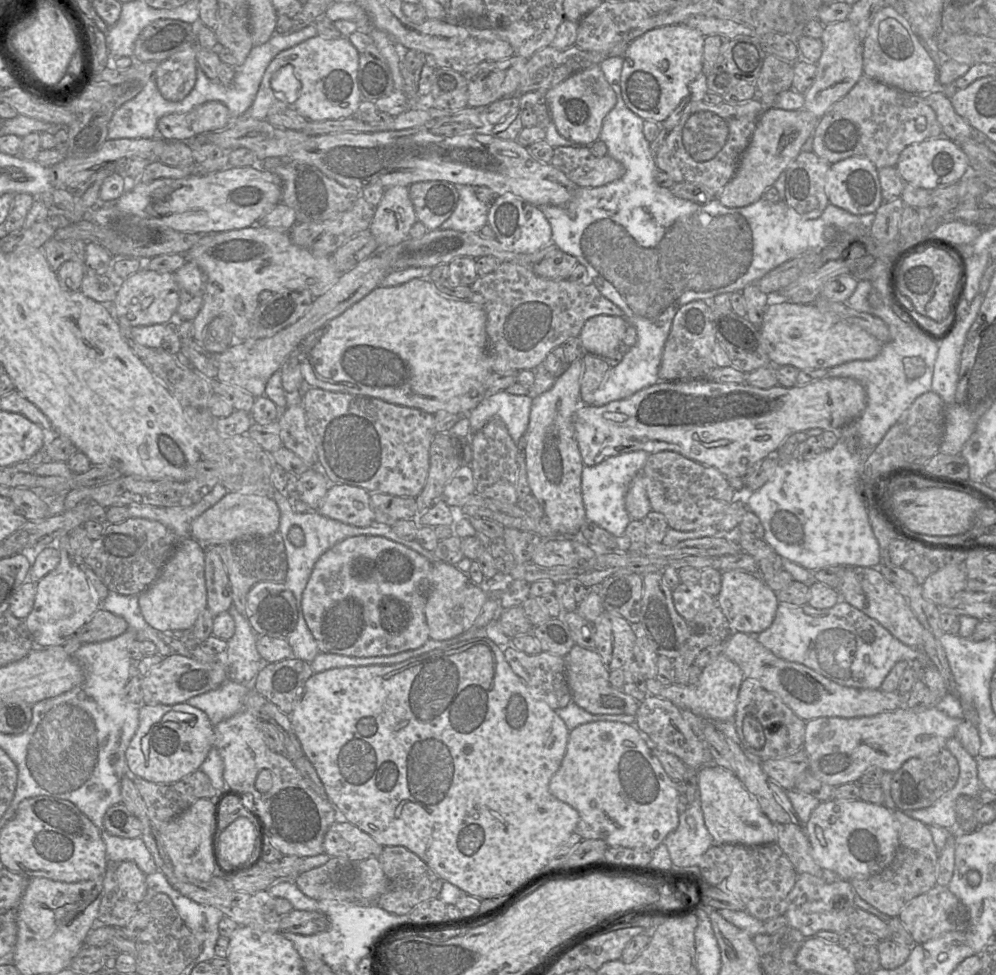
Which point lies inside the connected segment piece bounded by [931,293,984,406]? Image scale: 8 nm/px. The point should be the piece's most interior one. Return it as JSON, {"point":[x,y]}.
{"point":[945,378]}

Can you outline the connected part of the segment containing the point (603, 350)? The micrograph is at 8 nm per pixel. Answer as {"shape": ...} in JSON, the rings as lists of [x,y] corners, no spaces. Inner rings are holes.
{"shape":[[[594,316],[583,325],[579,339],[586,352],[597,356],[611,355],[622,343],[628,326],[624,317]]]}

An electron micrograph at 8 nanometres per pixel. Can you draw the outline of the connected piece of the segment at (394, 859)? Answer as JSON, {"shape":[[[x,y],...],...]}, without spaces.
{"shape":[[[384,846],[377,859],[387,880],[387,889],[376,903],[380,908],[396,915],[408,915],[417,904],[439,897],[444,881],[415,853],[403,846]]]}

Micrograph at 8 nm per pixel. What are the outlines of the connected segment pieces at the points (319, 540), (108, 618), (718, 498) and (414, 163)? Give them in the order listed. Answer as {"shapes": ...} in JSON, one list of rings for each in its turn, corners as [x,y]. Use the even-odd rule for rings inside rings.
{"shapes":[[[[275,491],[273,500],[277,503],[280,511],[280,523],[277,532],[283,538],[287,556],[287,575],[284,580],[284,583],[289,588],[289,590],[294,594],[296,600],[300,604],[301,596],[304,591],[304,588],[308,582],[309,576],[313,569],[313,566],[317,562],[317,560],[330,548],[335,546],[337,543],[341,542],[342,540],[350,537],[355,536],[364,536],[364,535],[374,535],[374,536],[381,536],[383,538],[389,539],[396,543],[399,543],[417,553],[424,556],[428,559],[431,563],[438,563],[440,562],[433,551],[429,551],[424,549],[420,546],[415,540],[407,540],[401,536],[398,536],[390,526],[385,524],[373,523],[370,526],[360,528],[355,527],[352,525],[348,525],[342,523],[337,520],[333,520],[321,515],[317,510],[310,510],[306,513],[297,513],[292,509],[290,500],[278,494]],[[276,493],[276,494],[275,494]],[[298,526],[302,529],[304,534],[304,544],[300,547],[295,547],[289,540],[288,540],[288,532],[291,527]]],[[[99,609],[75,634],[82,644],[88,644],[116,638],[129,628],[122,617]]],[[[674,451],[652,453],[641,469],[652,510],[663,514],[671,529],[691,531],[715,526],[726,508],[739,499],[735,490],[716,468],[705,466]]],[[[405,129],[313,136],[285,158],[264,159],[263,169],[272,170],[284,159],[313,166],[349,189],[363,189],[373,184],[384,188],[408,188],[417,182],[447,181],[473,187],[485,186],[499,196],[512,193],[539,207],[564,206],[572,200],[578,188],[562,171],[550,163],[539,162],[515,140],[503,140],[479,132],[446,137],[434,135],[429,130]]]]}

